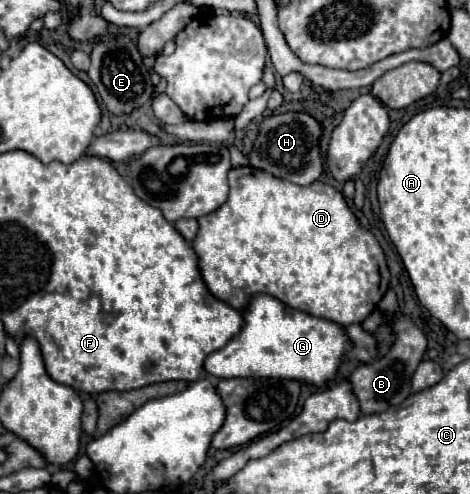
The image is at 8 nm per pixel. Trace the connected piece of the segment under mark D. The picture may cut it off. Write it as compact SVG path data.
M252 166L232 168L228 172L228 182L228 200L212 214L198 218L198 236L192 242L198 256L198 270L208 290L238 312L246 308L254 294L270 294L294 310L340 326L364 322L384 296L382 272L386 270L386 288L390 274L380 244L360 226L346 198L328 184L314 182L310 186L298 186Z

